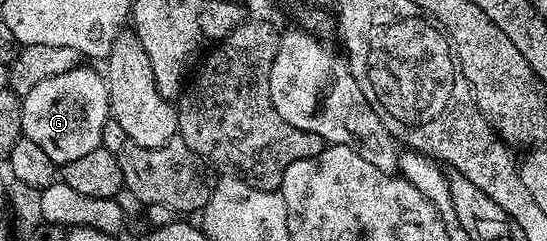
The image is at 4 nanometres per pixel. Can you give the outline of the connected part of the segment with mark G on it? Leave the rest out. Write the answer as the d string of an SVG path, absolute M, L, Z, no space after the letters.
M81 64L70 72L42 80L42 84L34 84L22 98L23 137L34 140L57 164L78 160L86 152L101 149L102 128L110 117L108 83L101 71L99 74L87 65Z

